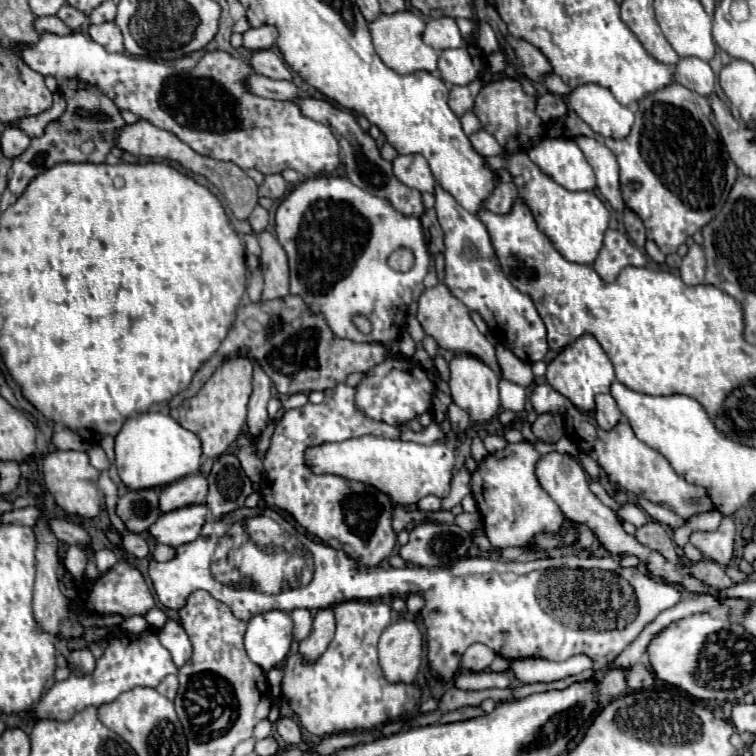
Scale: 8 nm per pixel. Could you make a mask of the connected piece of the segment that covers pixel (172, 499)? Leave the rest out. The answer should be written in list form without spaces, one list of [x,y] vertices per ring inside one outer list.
[[[204,472],[184,476],[164,486],[160,494],[160,510],[170,512],[188,504],[202,504],[206,502],[206,494],[208,494],[208,476]]]

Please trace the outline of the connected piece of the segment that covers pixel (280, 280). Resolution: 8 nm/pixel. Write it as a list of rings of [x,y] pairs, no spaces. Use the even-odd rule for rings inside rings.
[[[270,232],[258,236],[262,248],[262,272],[264,272],[264,290],[262,300],[276,300],[288,296],[288,260],[286,252]]]

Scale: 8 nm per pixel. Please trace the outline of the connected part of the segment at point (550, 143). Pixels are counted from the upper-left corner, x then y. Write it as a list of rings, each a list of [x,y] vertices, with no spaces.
[[[542,138],[528,150],[530,160],[568,190],[594,190],[596,176],[574,140]]]

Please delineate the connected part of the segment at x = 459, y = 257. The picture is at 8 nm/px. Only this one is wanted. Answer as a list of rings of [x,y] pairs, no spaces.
[[[436,184],[434,190],[436,196],[436,214],[438,222],[444,230],[444,256],[446,256],[446,268],[444,268],[444,284],[448,290],[468,306],[468,310],[478,312],[484,322],[488,324],[490,332],[496,332],[496,340],[510,348],[520,360],[534,364],[544,360],[548,352],[546,342],[546,326],[542,318],[538,316],[532,300],[524,294],[520,294],[510,280],[502,274],[498,258],[494,254],[490,236],[482,220],[464,210],[452,194],[448,194],[442,186]]]

